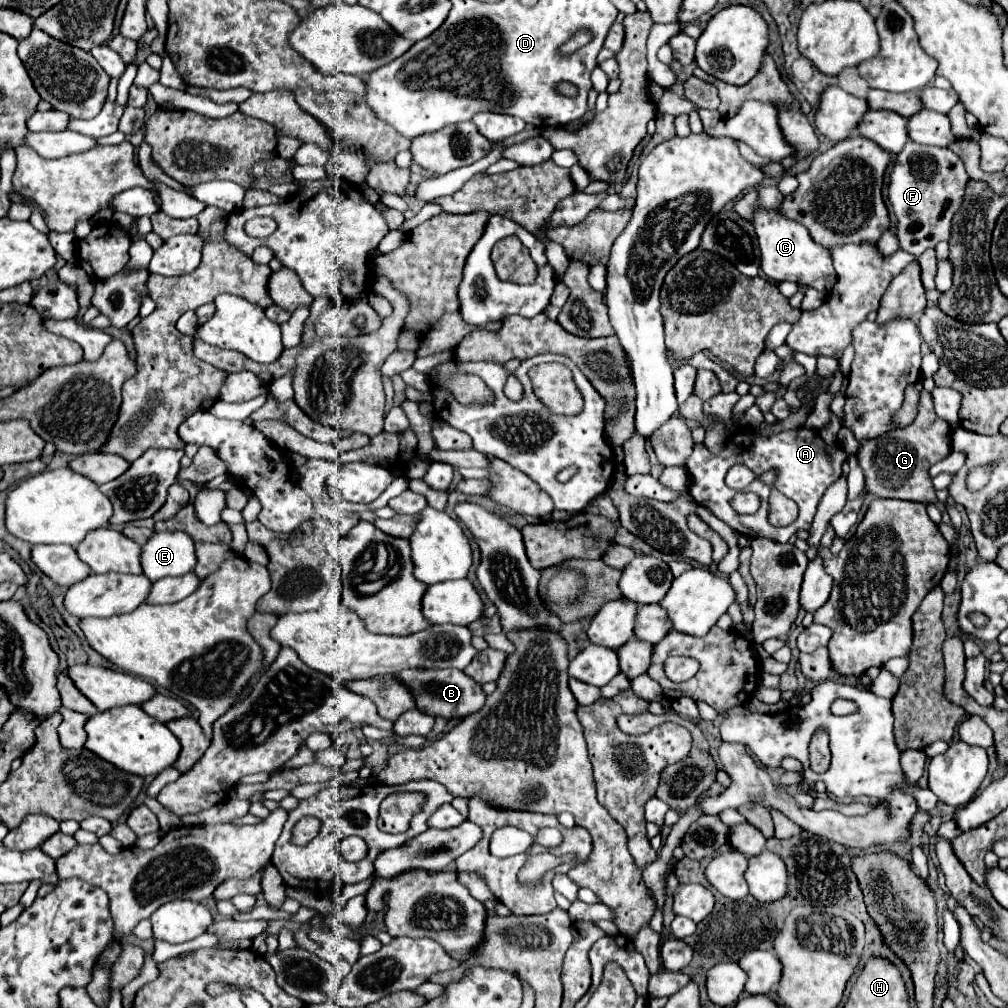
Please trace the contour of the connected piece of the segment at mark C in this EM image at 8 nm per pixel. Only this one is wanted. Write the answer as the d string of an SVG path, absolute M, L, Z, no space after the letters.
M762 185L756 191L760 195L760 205L752 223L762 251L762 271L768 275L768 279L776 283L794 281L804 287L814 287L822 293L832 291L832 285L836 283L836 271L832 267L830 249L814 243L804 225L798 225L778 213L778 205L782 203L784 195L776 187Z

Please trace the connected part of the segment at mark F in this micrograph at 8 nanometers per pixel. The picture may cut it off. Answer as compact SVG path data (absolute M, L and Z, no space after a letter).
M914 141L906 143L902 153L896 155L888 187L888 199L898 219L898 239L904 251L918 257L926 249L936 247L936 243L950 239L952 217L964 203L964 189L968 181L970 177L964 163L950 149L920 145Z

